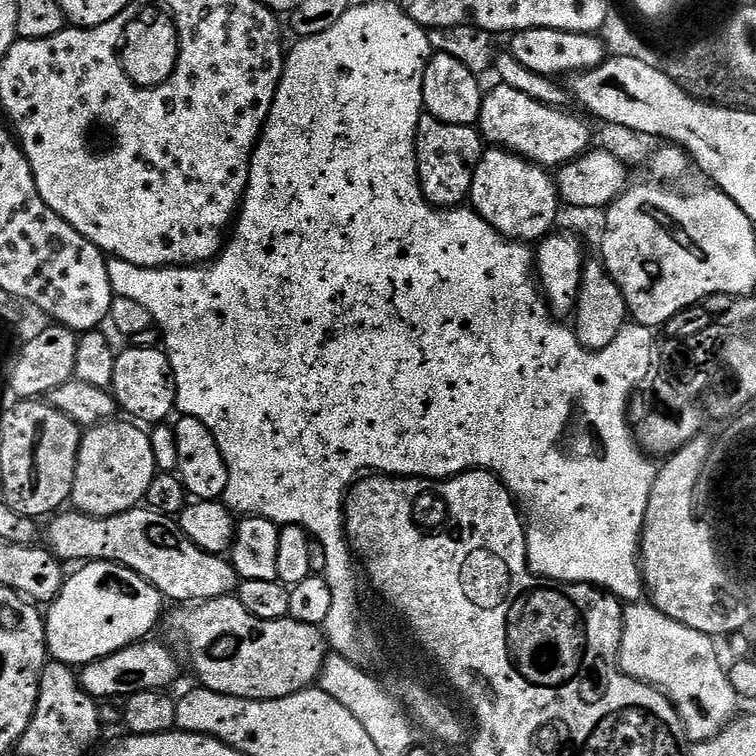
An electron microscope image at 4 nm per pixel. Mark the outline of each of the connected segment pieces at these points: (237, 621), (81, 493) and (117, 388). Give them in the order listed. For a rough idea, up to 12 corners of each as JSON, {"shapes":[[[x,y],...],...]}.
{"shapes":[[[235,595],[169,615],[203,687],[311,688],[323,627],[254,618]],[[120,418],[81,435],[70,501],[87,516],[145,503],[152,437]],[[163,347],[117,351],[111,393],[144,426],[176,412]]]}

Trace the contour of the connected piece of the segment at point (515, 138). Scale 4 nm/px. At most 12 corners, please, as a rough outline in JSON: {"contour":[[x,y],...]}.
{"contour":[[497,83],[478,131],[559,169],[589,151],[586,121]]}

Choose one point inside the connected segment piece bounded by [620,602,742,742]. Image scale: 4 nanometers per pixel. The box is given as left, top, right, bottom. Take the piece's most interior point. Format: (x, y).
(684, 664)

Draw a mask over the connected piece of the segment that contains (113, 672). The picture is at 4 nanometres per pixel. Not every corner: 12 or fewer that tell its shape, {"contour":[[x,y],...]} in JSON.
{"contour":[[131,644],[83,665],[97,702],[171,689],[180,676],[166,645]]}

